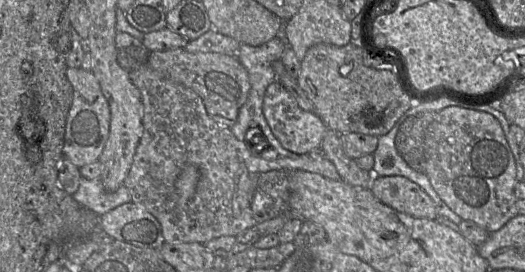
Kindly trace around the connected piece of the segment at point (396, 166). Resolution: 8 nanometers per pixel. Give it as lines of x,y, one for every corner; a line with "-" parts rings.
399,123
385,135
378,137
378,145
374,153
374,166
371,171
371,183
378,176
404,176
419,185
433,200
438,215
442,215
459,225
462,219
455,214
439,197
425,173
418,172
404,161
395,147
395,137

